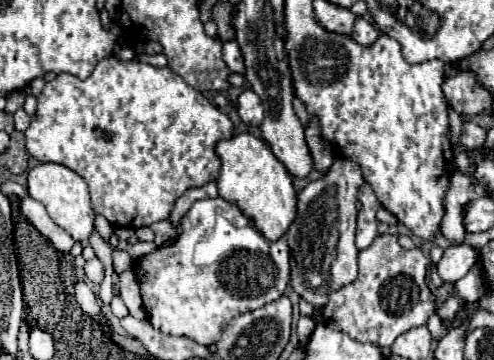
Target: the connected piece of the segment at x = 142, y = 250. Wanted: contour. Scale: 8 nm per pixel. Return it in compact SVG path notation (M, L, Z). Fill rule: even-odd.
M126 240L118 241L118 248L123 249L129 253L133 260L137 260L146 254L153 252L157 246L154 242L141 242L131 245Z

